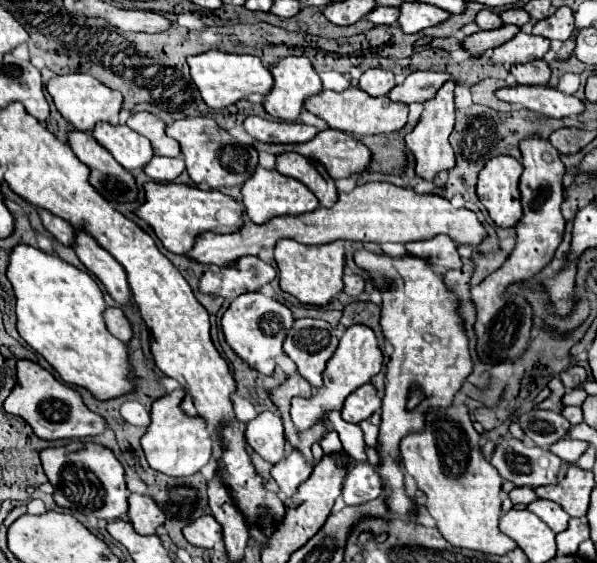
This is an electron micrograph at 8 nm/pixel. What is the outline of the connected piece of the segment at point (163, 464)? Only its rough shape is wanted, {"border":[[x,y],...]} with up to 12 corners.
{"border":[[181,388],[153,402],[141,438],[149,466],[193,476],[213,452],[201,418]]}

